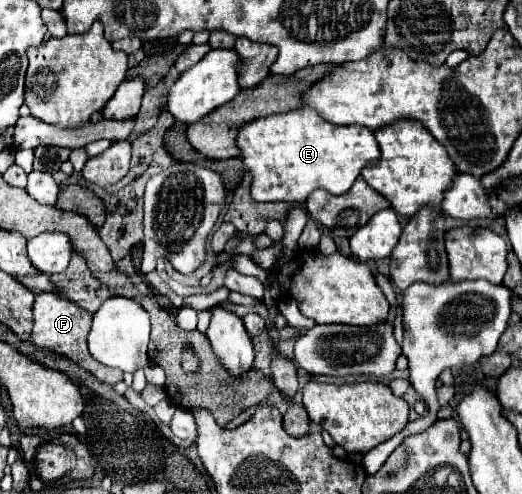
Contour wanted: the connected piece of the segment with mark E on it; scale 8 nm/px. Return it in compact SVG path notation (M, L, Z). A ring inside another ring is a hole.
M294 109L248 121L236 133L236 145L252 175L250 193L254 201L304 203L314 189L342 195L352 187L362 167L380 159L380 149L370 129L324 121L312 109Z

